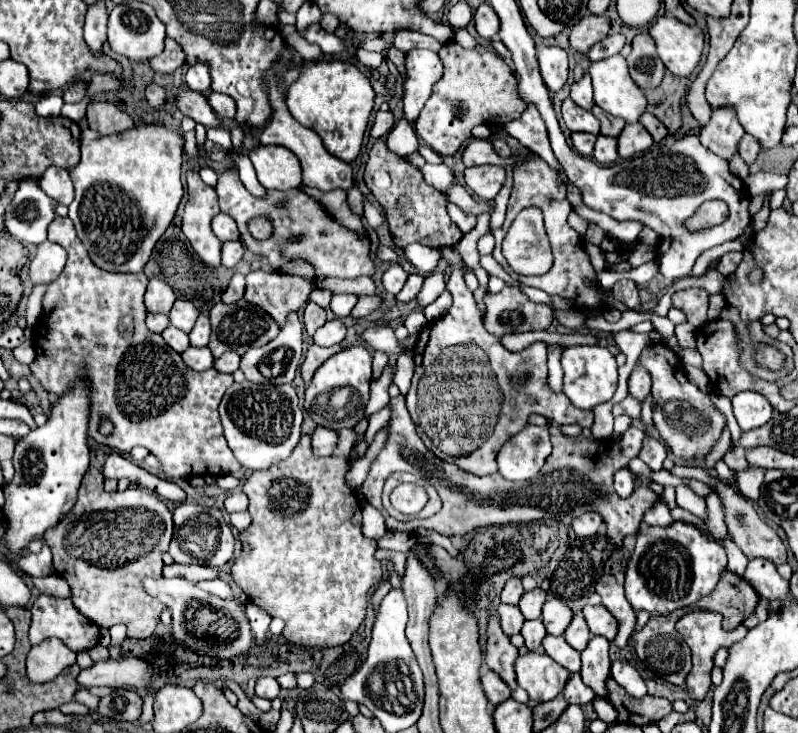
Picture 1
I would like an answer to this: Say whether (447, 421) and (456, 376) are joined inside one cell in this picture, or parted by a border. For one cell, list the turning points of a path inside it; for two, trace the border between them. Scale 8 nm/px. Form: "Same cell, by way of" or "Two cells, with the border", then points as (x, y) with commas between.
Same cell, by way of (439, 397)

